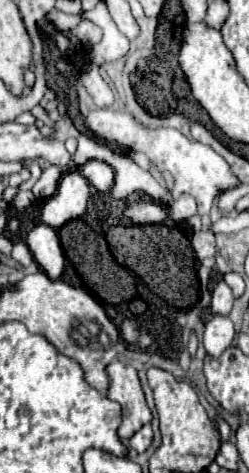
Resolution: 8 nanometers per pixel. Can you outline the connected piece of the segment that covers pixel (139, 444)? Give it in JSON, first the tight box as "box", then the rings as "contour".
{"box":[130,425,152,453],"contour":[[[144,425],[140,431],[136,431],[130,437],[130,447],[136,449],[138,453],[146,451],[150,447],[150,443],[152,443],[152,429],[150,429],[150,425]]]}

